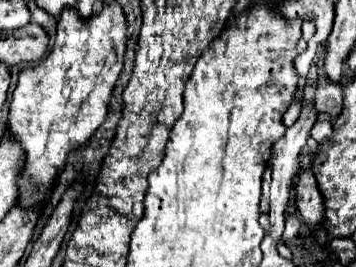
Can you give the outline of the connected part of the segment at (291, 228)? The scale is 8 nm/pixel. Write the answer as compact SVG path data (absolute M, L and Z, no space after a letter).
M289 215L287 221L285 221L285 231L283 231L283 241L289 241L293 237L297 237L299 233L299 227L301 227L301 221L295 219L295 215Z

